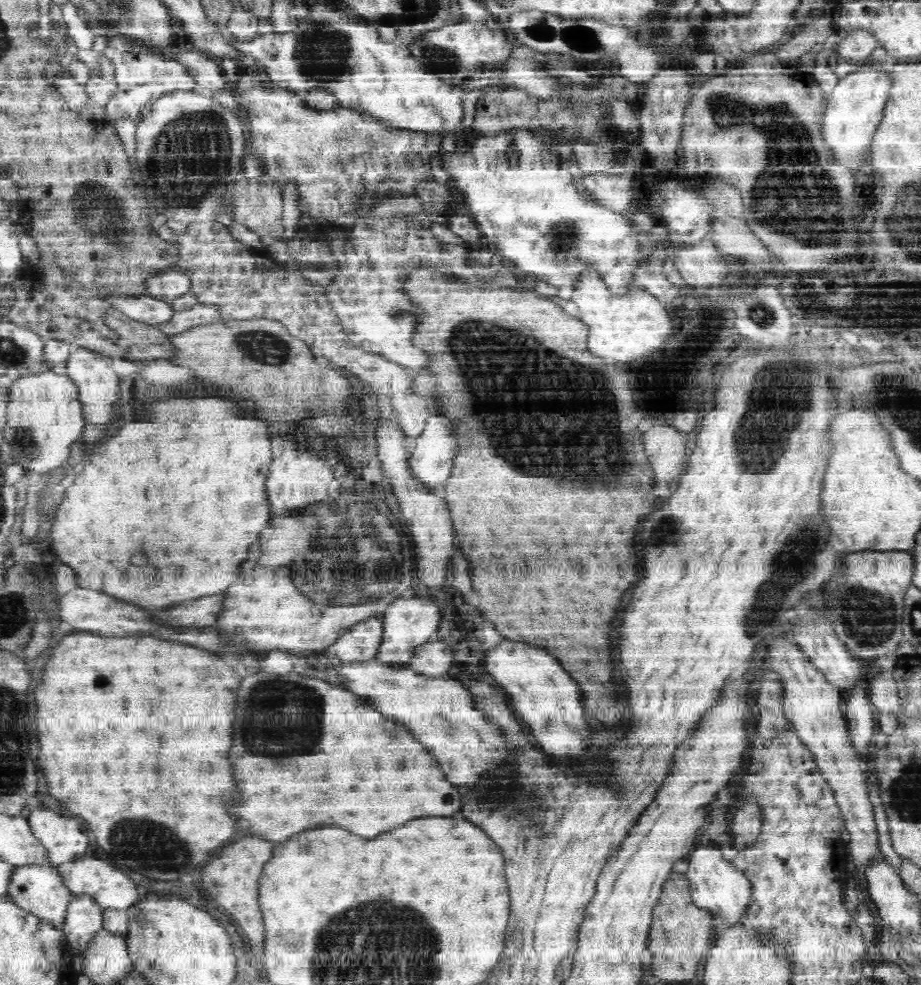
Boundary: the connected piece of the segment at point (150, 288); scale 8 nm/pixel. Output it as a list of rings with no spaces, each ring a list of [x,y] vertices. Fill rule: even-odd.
[[[169,268],[151,280],[148,280],[147,291],[164,301],[172,302],[184,294],[191,293],[192,279],[180,268]]]

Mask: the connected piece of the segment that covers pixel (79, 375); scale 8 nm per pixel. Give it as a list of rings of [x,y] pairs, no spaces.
[[[77,346],[68,354],[65,361],[66,374],[79,386],[79,399],[84,404],[83,415],[86,423],[104,424],[110,416],[110,406],[118,402],[119,377],[112,368],[112,355],[88,346]]]

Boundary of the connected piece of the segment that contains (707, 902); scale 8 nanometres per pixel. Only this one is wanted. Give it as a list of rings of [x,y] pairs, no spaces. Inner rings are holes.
[[[701,838],[696,848],[689,852],[688,869],[685,876],[689,880],[689,888],[692,900],[696,906],[709,908],[714,916],[721,913],[729,925],[742,922],[746,904],[751,897],[751,884],[749,878],[737,869],[735,863],[724,858],[722,844],[711,839]]]

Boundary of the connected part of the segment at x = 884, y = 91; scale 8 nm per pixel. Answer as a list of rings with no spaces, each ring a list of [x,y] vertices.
[[[864,62],[856,63],[857,68],[853,72],[840,79],[831,96],[827,100],[827,111],[823,120],[823,138],[826,139],[828,146],[832,146],[836,158],[842,162],[844,166],[858,166],[860,164],[860,156],[862,152],[870,147],[873,141],[874,133],[884,116],[884,109],[887,105],[892,85],[895,84],[895,73],[893,63],[889,65],[866,64]]]

